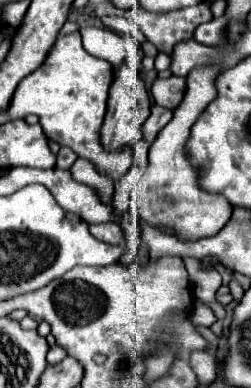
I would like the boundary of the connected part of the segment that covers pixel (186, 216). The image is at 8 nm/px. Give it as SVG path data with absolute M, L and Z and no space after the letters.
M206 64L204 68L192 68L192 72L186 76L184 100L174 110L172 120L160 130L160 134L152 142L148 168L142 174L140 184L136 186L136 192L134 192L134 206L140 212L142 220L150 226L168 226L182 240L216 236L216 232L224 228L224 224L230 220L230 214L232 214L232 206L224 196L206 192L200 186L200 172L188 160L188 154L186 154L190 128L204 112L204 108L216 98L214 82L220 72L222 68L216 68L216 64Z

